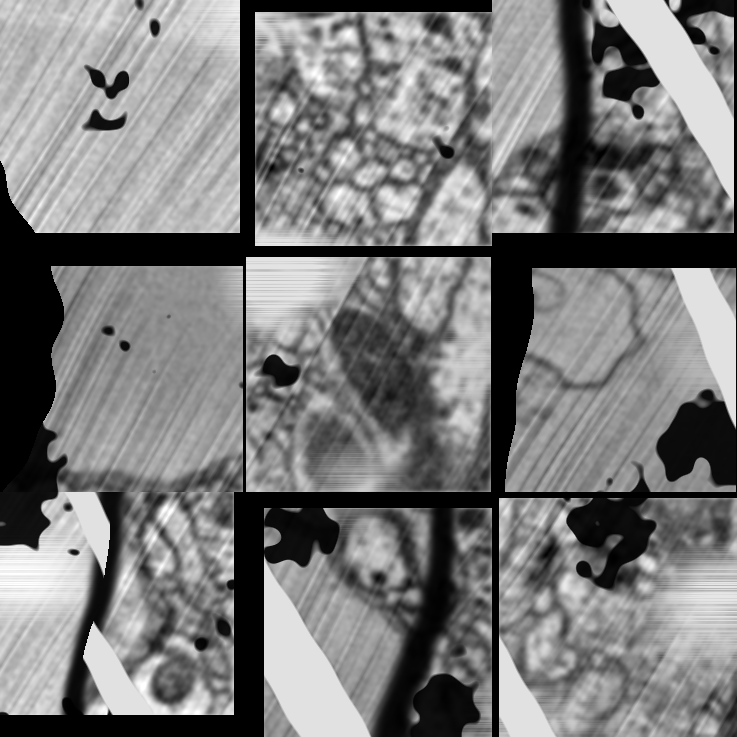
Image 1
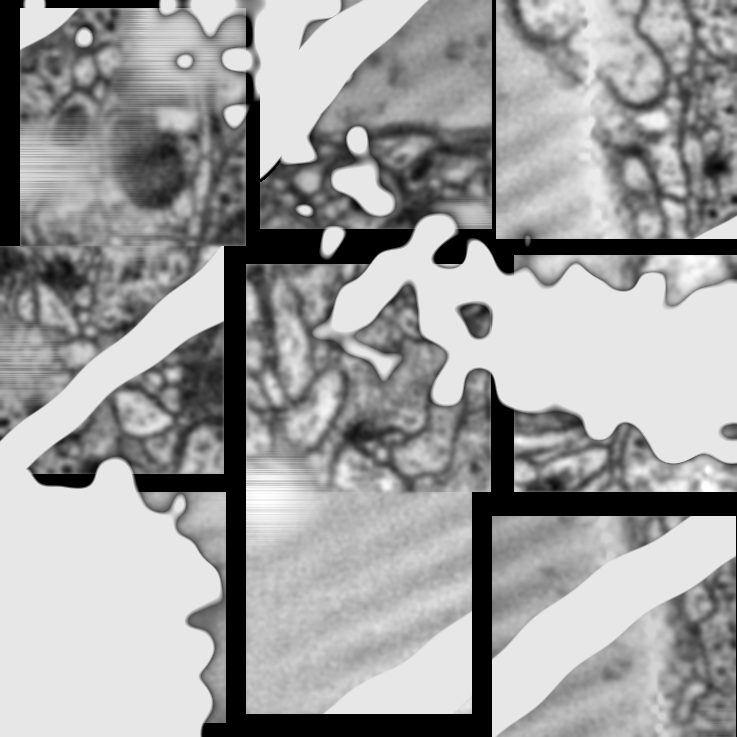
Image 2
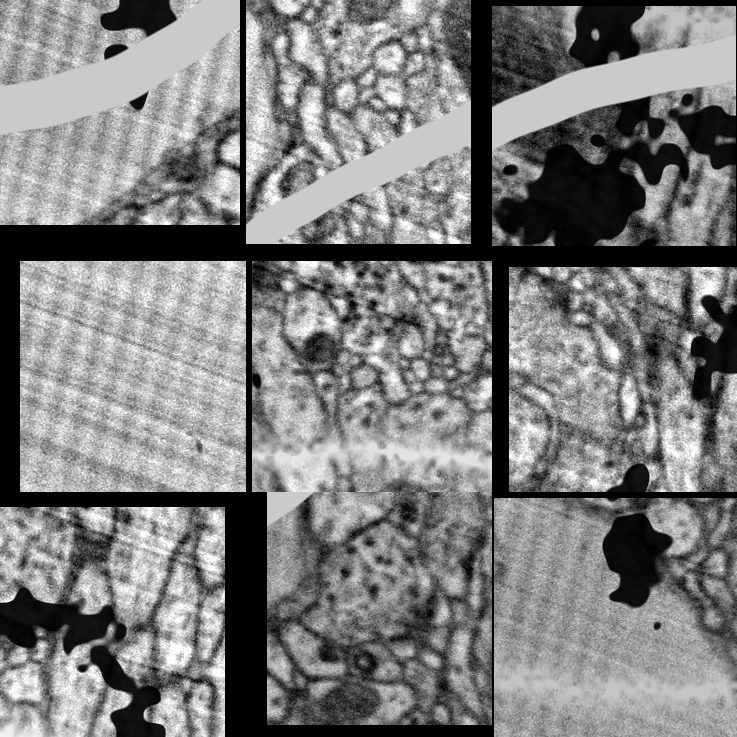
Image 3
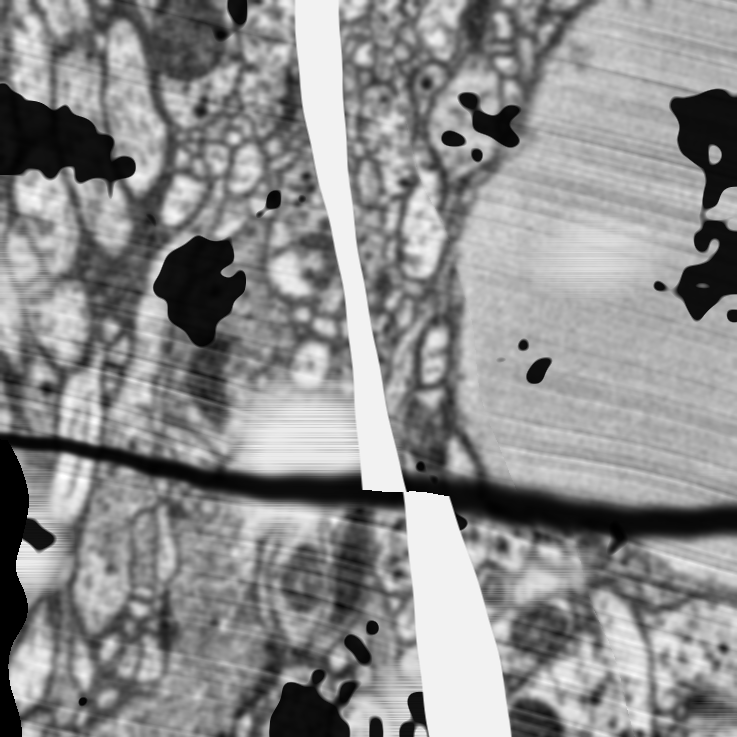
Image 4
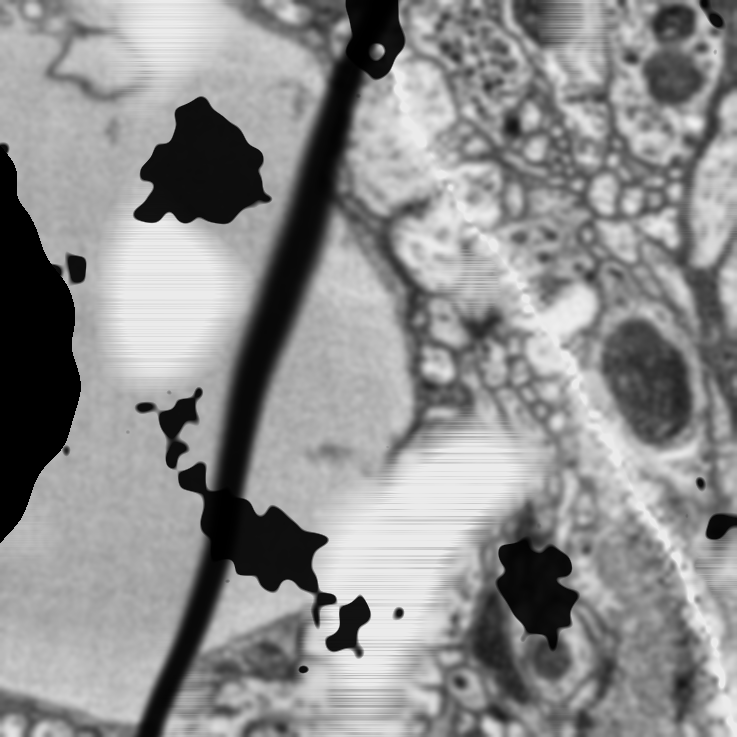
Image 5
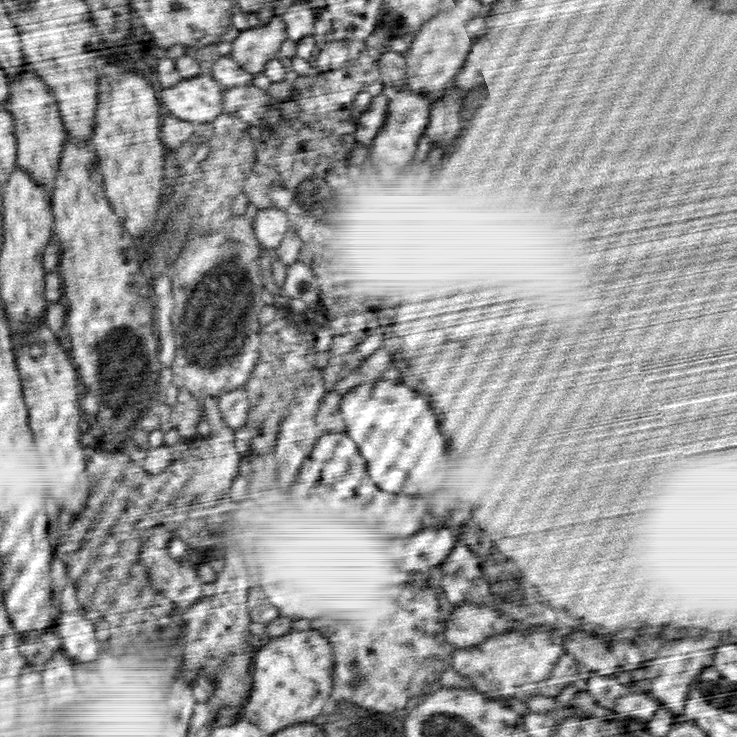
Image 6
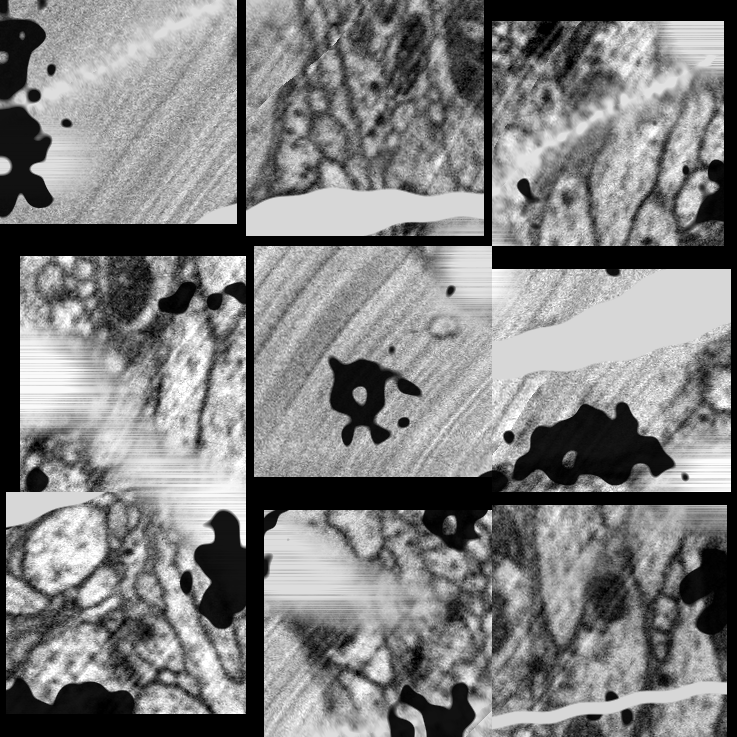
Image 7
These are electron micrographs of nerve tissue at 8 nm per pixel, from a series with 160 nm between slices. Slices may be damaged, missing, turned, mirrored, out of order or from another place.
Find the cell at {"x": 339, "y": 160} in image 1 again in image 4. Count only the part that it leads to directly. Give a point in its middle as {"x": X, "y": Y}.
{"x": 250, "y": 162}

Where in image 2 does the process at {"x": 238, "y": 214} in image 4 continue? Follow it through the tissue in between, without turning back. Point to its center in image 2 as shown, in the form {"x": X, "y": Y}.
{"x": 51, "y": 388}

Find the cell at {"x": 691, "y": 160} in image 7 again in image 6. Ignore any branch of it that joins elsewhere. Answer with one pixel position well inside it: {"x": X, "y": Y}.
{"x": 0, "y": 34}

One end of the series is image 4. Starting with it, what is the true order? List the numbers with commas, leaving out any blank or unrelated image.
4, 5, 3, 1, 6, 2, 7

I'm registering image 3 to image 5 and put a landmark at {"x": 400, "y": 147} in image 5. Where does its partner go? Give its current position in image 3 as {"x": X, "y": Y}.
{"x": 301, "y": 392}

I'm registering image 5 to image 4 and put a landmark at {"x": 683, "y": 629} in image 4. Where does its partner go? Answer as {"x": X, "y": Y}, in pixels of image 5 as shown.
{"x": 182, "y": 725}

